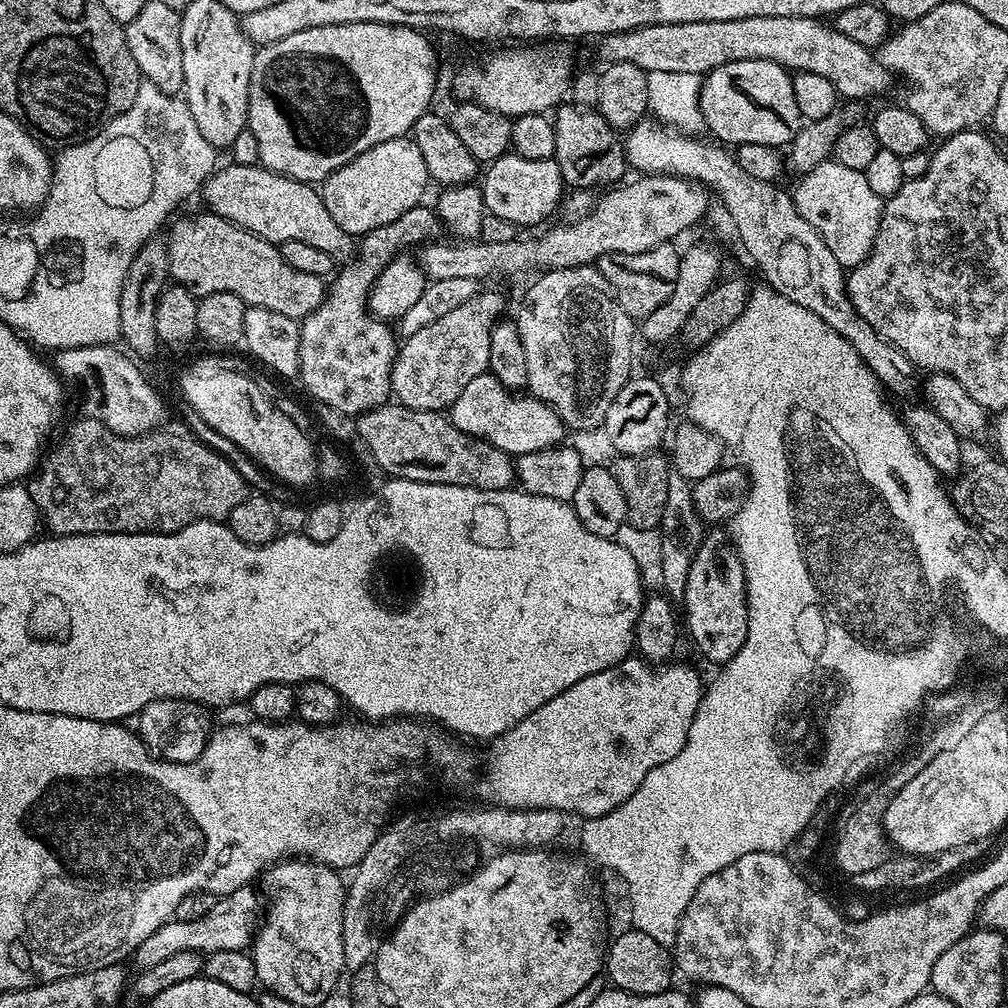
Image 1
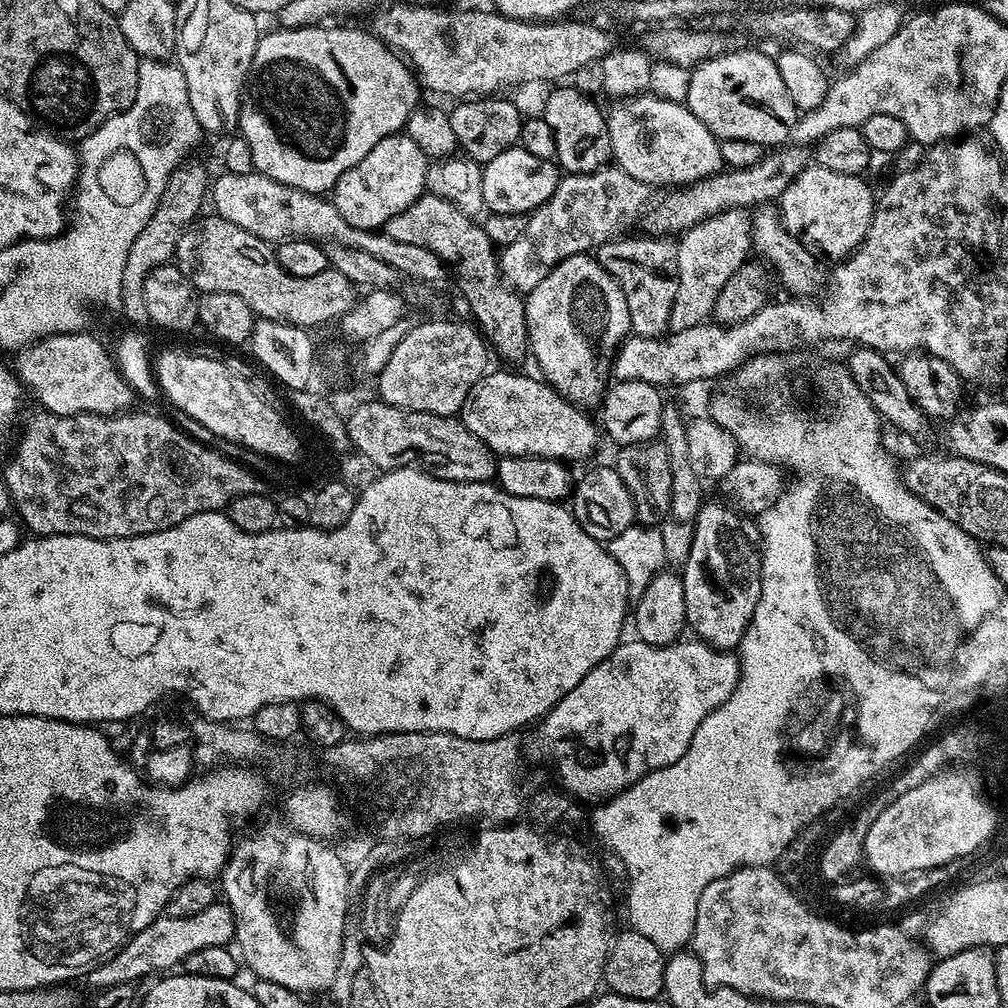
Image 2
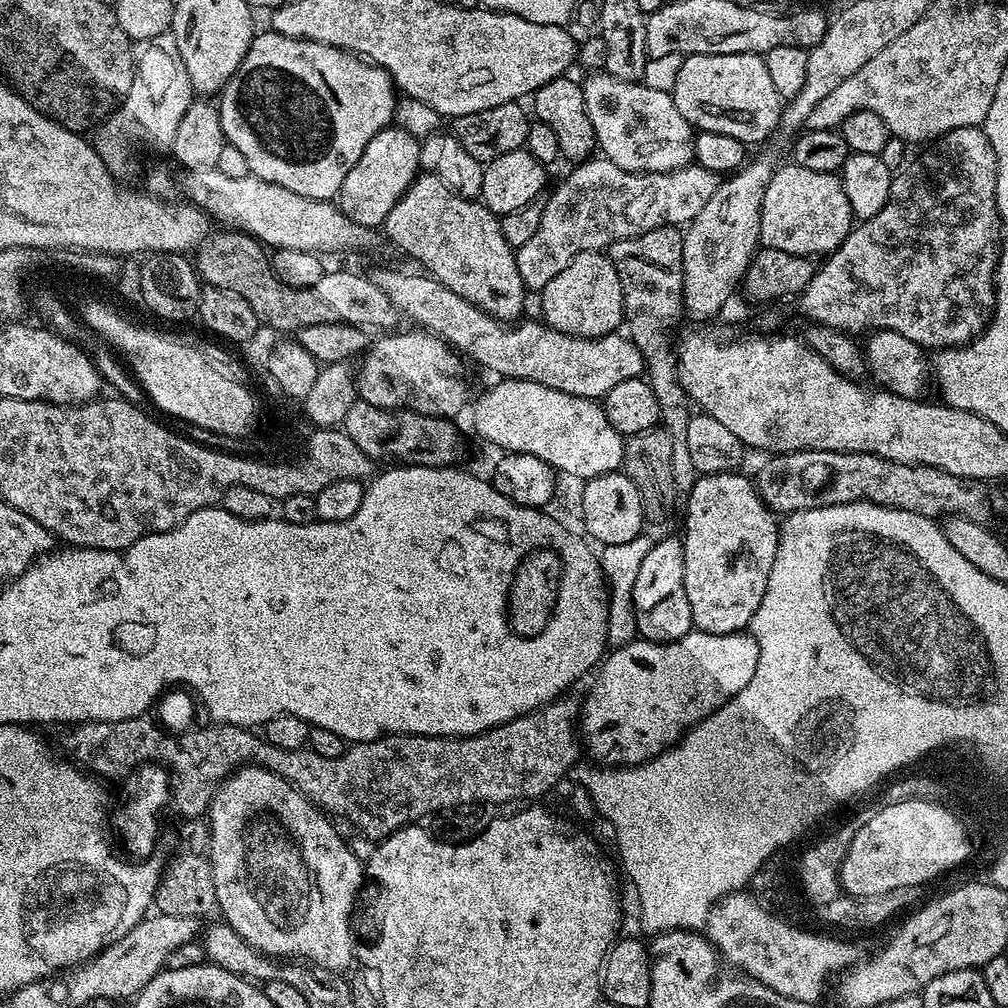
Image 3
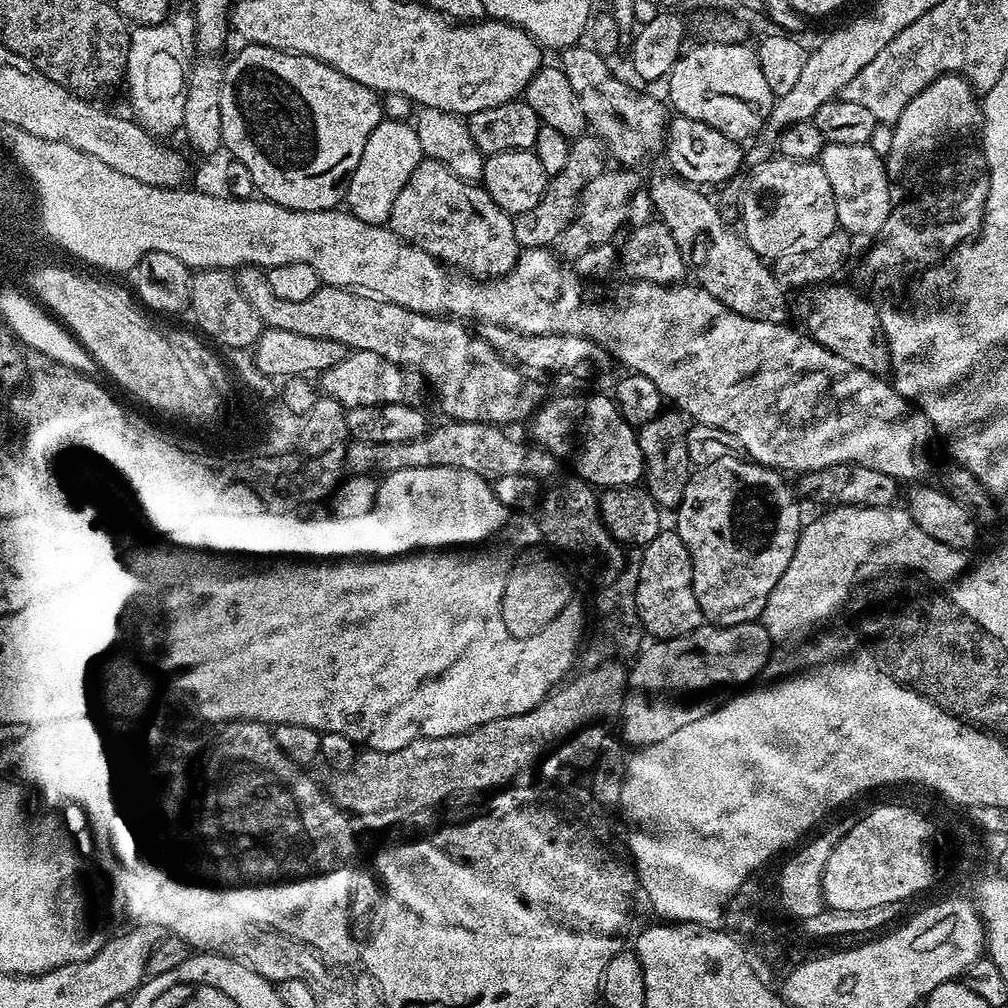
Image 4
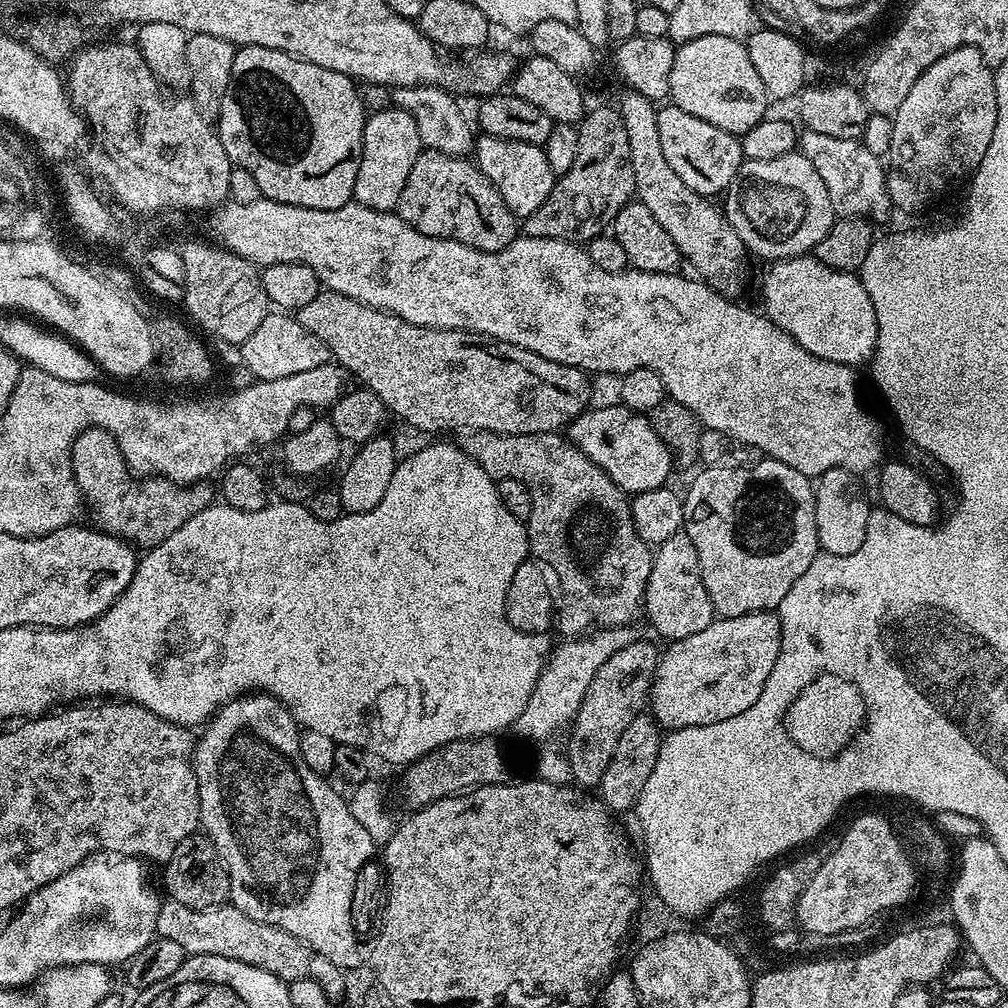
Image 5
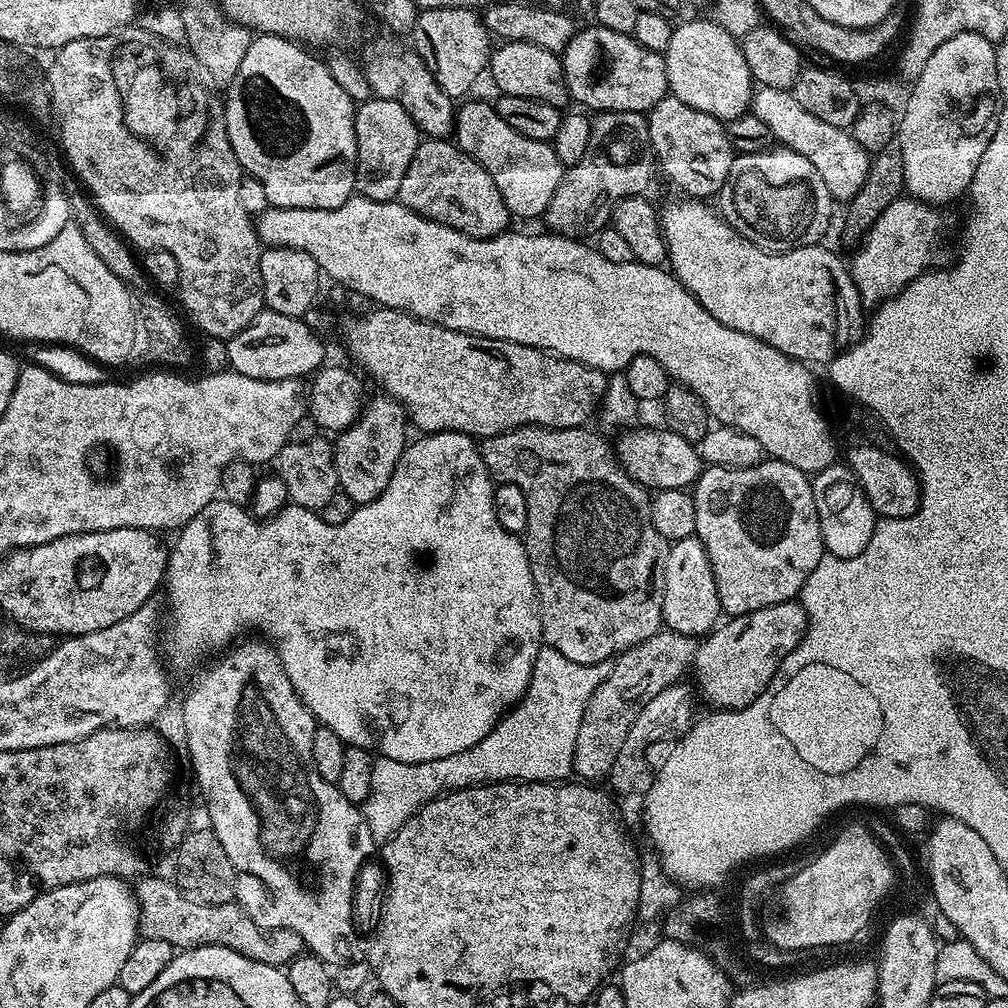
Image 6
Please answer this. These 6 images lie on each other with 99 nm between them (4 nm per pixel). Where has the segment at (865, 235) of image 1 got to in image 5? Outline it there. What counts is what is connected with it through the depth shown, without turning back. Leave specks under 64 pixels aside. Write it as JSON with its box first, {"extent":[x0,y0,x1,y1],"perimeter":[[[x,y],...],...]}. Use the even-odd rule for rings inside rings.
{"extent":[722,151,834,262],"perimeter":[[[799,151],[787,152],[782,158],[774,158],[770,162],[745,160],[734,174],[724,198],[722,211],[730,226],[753,257],[761,256],[767,262],[790,260],[794,256],[811,253],[832,229],[834,213],[830,206],[830,194],[826,194],[826,186],[822,178],[818,178],[818,170],[814,170],[814,166]]]}

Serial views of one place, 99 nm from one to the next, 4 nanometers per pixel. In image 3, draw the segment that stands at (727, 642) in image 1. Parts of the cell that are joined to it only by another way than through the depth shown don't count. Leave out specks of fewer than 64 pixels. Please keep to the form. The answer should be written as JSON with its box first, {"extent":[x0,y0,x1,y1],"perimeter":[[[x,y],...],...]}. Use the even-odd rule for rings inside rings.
{"extent":[684,471,780,634],"perimeter":[[[739,471],[701,475],[686,494],[688,517],[684,520],[684,585],[693,625],[710,634],[745,631],[751,625],[770,582],[770,570],[780,549],[777,513],[765,504],[755,483]]]}

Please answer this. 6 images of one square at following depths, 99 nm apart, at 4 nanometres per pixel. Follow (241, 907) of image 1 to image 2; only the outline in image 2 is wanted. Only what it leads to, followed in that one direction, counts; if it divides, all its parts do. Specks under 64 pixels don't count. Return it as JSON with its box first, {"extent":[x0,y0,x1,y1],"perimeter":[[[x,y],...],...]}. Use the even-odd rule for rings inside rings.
{"extent":[86,902,236,990],"perimeter":[[[224,902],[206,906],[202,914],[190,914],[190,918],[174,918],[161,914],[154,922],[150,922],[150,926],[130,937],[105,964],[88,973],[86,980],[87,983],[92,983],[93,989],[96,990],[103,990],[115,984],[140,982],[143,976],[155,977],[175,969],[172,968],[175,964],[176,967],[183,965],[186,957],[194,954],[194,950],[202,950],[205,946],[231,945],[235,934],[236,922],[231,909]]]}

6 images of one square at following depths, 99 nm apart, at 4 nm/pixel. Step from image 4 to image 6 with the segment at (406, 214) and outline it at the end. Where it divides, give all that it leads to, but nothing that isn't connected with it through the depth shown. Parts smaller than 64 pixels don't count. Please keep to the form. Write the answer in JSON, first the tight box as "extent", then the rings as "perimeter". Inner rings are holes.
{"extent":[398,138,510,240],"perimeter":[[[448,138],[421,139],[419,146],[414,150],[414,158],[410,158],[410,166],[406,166],[398,200],[411,212],[417,212],[419,216],[475,240],[490,240],[494,236],[503,236],[510,228],[510,213],[502,194],[498,194],[498,186],[494,186],[494,178],[490,178],[490,174],[486,174],[486,170],[475,158]]]}

